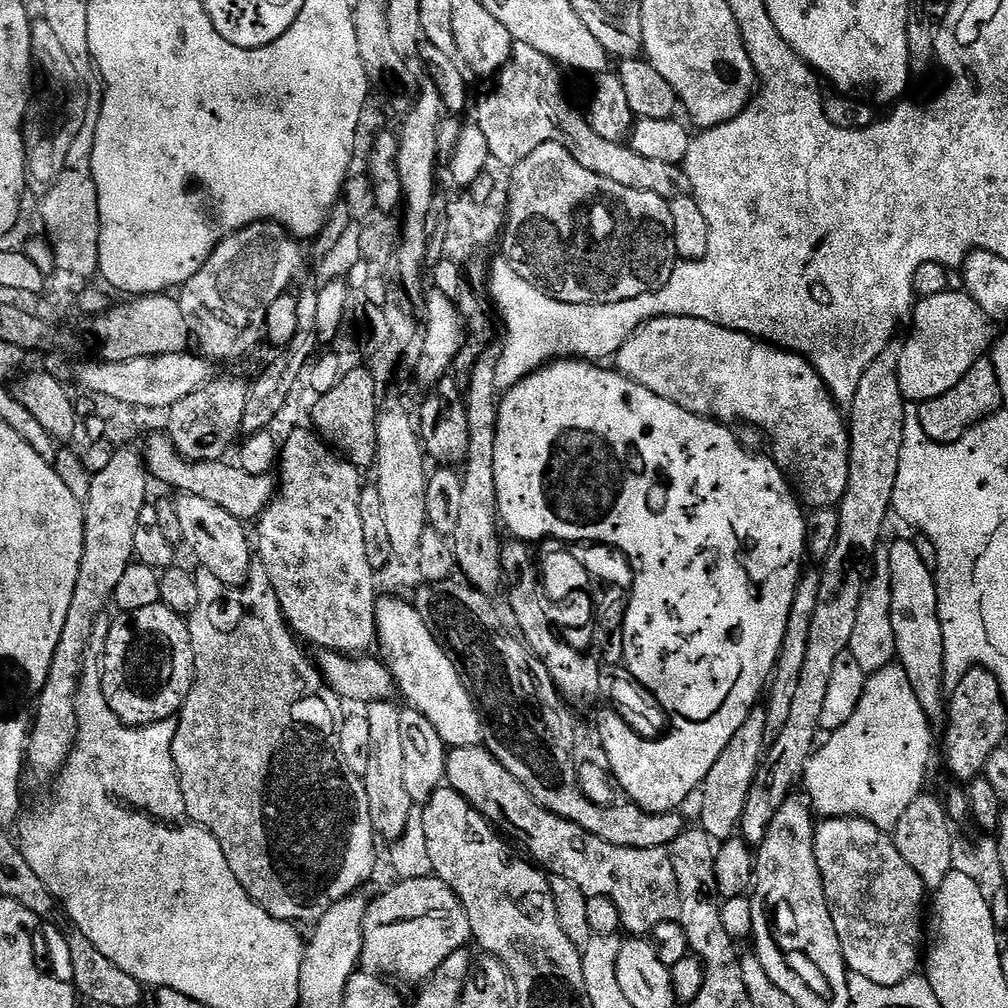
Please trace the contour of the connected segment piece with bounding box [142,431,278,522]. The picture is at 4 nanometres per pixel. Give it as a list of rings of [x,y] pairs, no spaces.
[[[163,431],[151,433],[147,437],[148,445],[142,448],[144,463],[151,475],[156,476],[168,488],[177,488],[177,493],[188,493],[206,498],[232,514],[234,518],[249,522],[255,521],[264,513],[266,506],[276,497],[278,480],[272,474],[246,474],[239,463],[228,464],[223,460],[188,460],[174,446],[174,442]]]

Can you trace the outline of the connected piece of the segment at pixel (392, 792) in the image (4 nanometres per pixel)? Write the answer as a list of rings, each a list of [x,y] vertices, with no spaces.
[[[377,702],[367,705],[366,715],[370,722],[370,766],[366,766],[366,774],[362,778],[366,798],[370,802],[370,818],[372,826],[376,829],[377,837],[395,842],[406,830],[406,822],[410,822],[413,802],[410,794],[406,794],[406,785],[402,778],[402,718],[400,708],[392,702]]]

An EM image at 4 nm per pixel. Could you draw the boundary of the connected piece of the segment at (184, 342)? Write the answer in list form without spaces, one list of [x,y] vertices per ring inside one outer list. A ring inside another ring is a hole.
[[[157,294],[151,298],[128,298],[125,304],[112,308],[96,324],[96,336],[100,339],[100,352],[107,362],[126,362],[139,356],[157,356],[171,352],[183,352],[189,347],[188,327],[182,318],[182,310],[174,306],[171,295]]]

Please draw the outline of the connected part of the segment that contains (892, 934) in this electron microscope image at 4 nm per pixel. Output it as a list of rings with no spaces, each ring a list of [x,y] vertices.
[[[833,816],[824,818],[817,823],[814,838],[814,852],[818,862],[818,870],[822,874],[822,882],[826,890],[826,902],[830,906],[830,914],[834,918],[834,930],[838,934],[840,949],[844,955],[844,962],[849,972],[862,974],[862,978],[870,978],[870,982],[878,982],[878,986],[897,985],[908,976],[913,975],[919,967],[924,946],[924,913],[926,908],[926,889],[922,880],[915,874],[914,868],[899,854],[895,839],[885,829],[866,822],[860,816]]]

